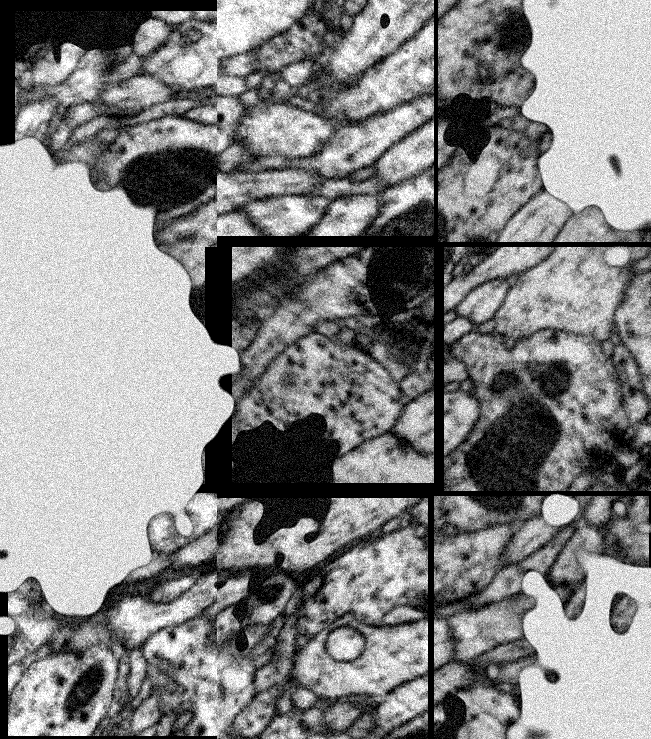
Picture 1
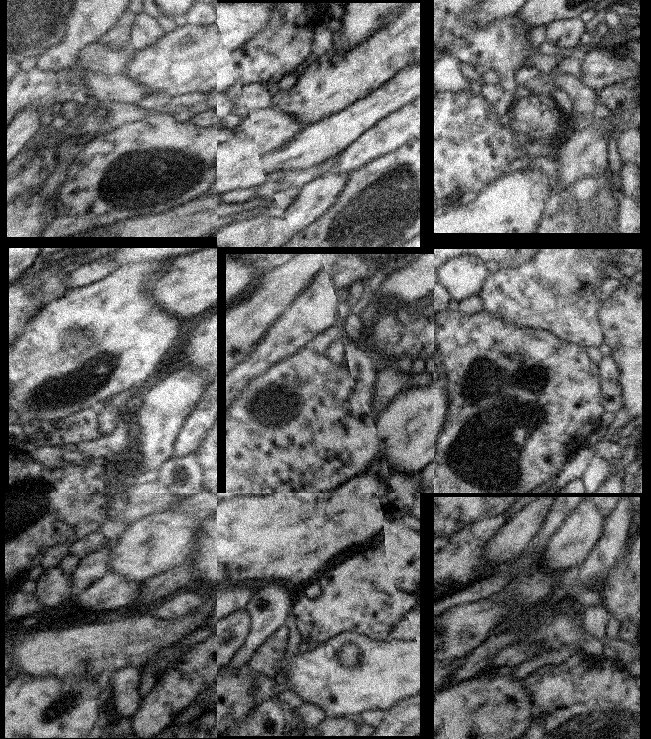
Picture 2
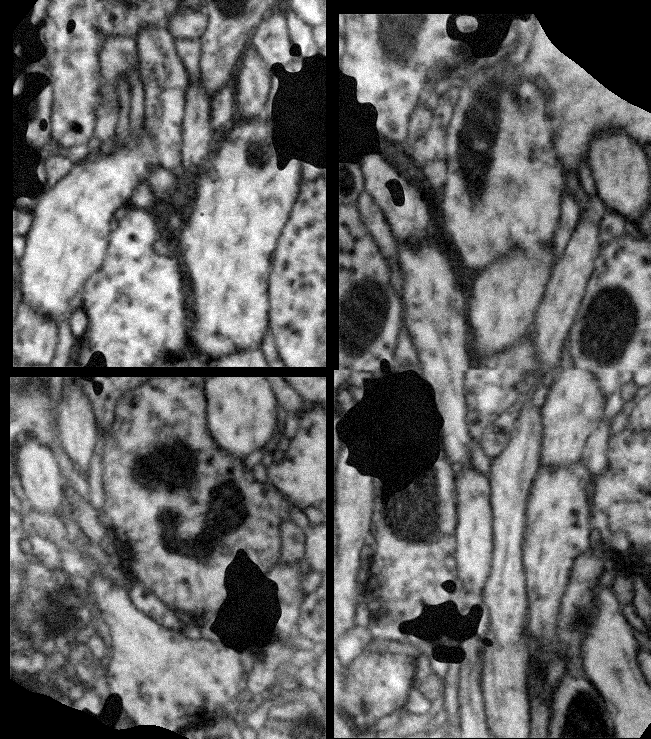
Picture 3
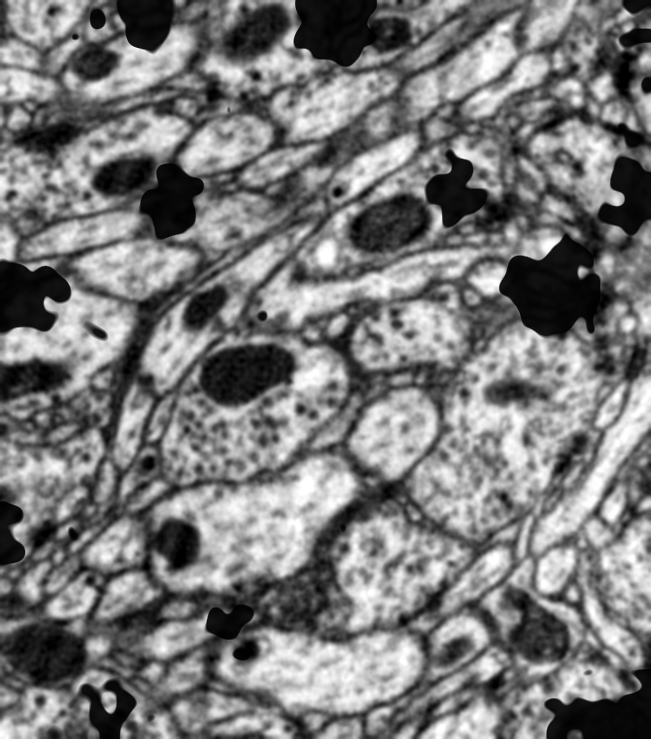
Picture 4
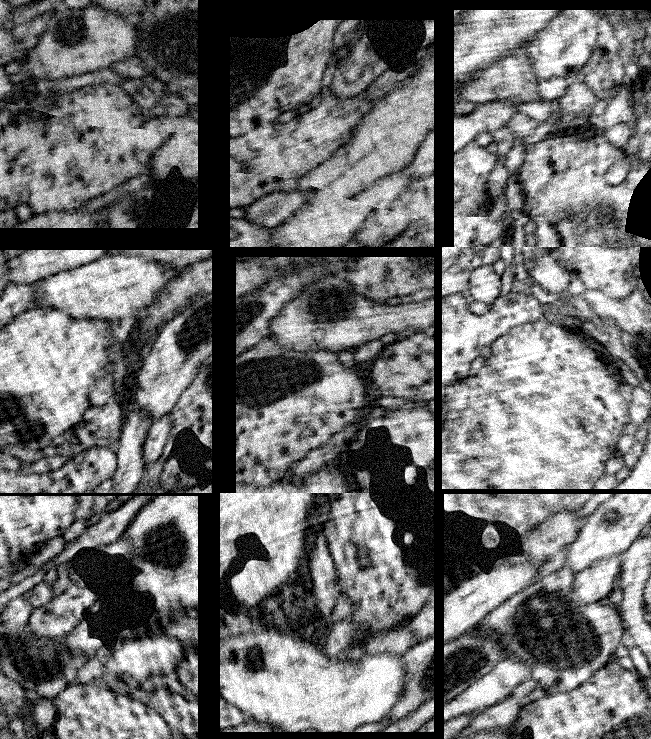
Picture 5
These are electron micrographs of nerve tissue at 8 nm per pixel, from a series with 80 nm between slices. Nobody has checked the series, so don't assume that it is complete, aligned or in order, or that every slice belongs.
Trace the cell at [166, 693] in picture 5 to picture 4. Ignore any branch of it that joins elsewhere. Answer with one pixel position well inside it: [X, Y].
[191, 712]

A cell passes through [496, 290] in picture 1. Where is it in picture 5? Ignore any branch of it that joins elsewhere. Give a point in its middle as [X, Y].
[485, 286]

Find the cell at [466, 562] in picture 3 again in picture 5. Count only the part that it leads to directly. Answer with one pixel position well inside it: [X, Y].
[386, 225]

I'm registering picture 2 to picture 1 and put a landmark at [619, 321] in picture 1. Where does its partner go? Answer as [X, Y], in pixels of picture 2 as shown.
[609, 328]

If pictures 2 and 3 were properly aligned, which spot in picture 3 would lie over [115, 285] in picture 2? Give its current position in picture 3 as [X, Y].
[536, 263]

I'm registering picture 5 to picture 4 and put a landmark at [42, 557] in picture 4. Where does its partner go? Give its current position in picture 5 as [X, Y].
[39, 571]

